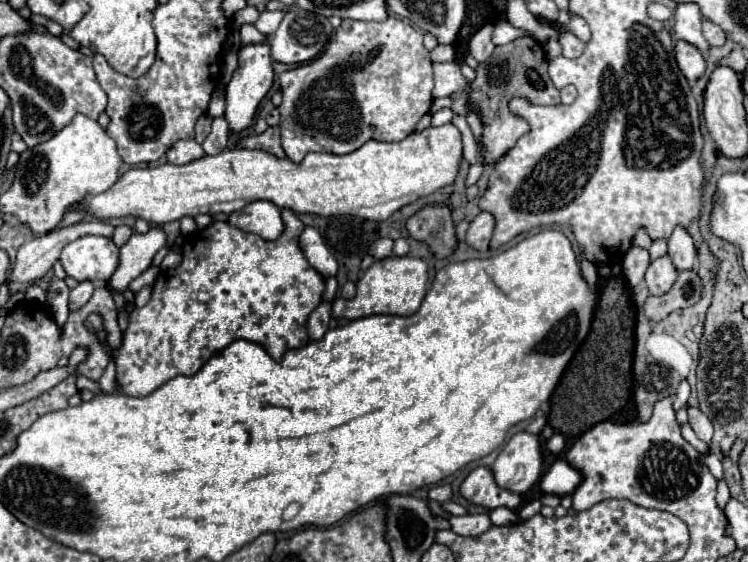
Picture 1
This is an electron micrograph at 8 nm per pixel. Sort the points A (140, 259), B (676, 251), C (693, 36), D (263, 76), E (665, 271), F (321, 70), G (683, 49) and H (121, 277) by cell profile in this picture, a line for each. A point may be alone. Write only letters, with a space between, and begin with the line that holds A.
A H
B
C
D
E
F
G

